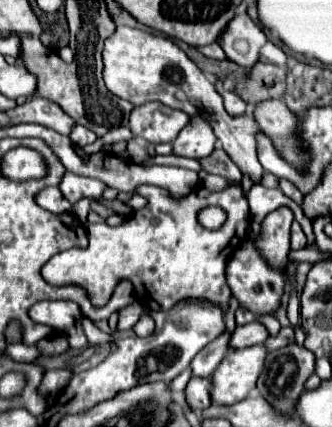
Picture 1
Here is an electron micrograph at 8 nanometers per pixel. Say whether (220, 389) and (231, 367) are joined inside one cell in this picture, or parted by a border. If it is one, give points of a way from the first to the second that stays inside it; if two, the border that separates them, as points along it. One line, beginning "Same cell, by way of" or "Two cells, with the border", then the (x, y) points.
Same cell, by way of (230, 378)

